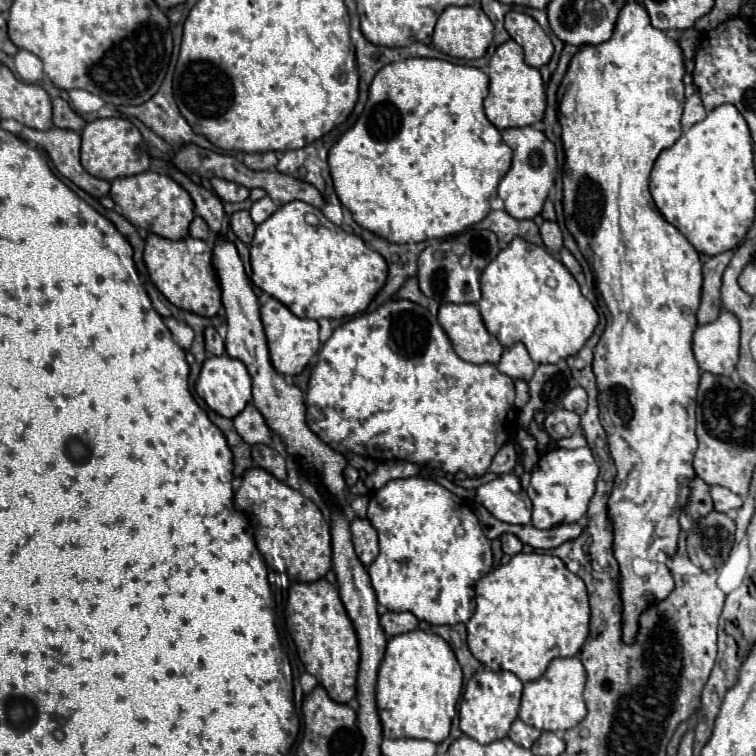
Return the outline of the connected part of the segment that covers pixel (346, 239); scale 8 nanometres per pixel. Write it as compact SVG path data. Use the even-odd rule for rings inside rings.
M300 200L280 206L268 220L256 226L250 262L252 282L260 290L280 300L298 318L310 320L346 318L364 312L388 276L382 254L368 248L358 234L342 230L318 208ZM308 214L316 216L314 224L308 224Z

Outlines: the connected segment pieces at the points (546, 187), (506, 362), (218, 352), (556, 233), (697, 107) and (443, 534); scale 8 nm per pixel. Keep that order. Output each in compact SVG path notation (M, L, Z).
M506 128L502 130L504 142L512 148L512 166L506 176L498 184L498 196L504 200L504 210L516 220L530 220L542 212L546 196L554 186L554 172L556 172L556 148L544 136L544 132L526 128Z
M514 344L512 348L506 348L500 362L498 362L498 370L506 376L510 376L512 380L524 380L528 382L530 376L534 376L536 364L532 362L532 358L528 356L528 350L524 344Z
M208 326L206 328L206 352L210 354L210 356L222 356L226 350L224 350L224 340L218 336L218 332L212 328L212 326Z
M544 222L540 226L540 234L542 234L544 246L546 246L546 250L550 254L562 250L562 232L560 232L560 228L558 228L556 222Z
M692 94L686 104L684 104L684 114L682 114L682 126L684 128L690 128L694 126L696 122L704 120L706 118L706 110L702 106L702 100L698 94Z
M412 476L406 480L390 480L390 484L376 490L370 496L368 520L380 538L380 554L368 566L378 602L390 612L412 612L418 620L428 624L466 624L476 608L476 582L492 570L490 540L482 534L472 508L440 484Z

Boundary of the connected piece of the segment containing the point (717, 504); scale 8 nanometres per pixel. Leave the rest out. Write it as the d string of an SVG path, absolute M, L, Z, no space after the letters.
M712 486L710 488L710 494L712 494L712 500L714 500L714 510L718 512L728 512L728 510L738 510L742 508L742 498L732 494L728 488L722 488L722 486Z

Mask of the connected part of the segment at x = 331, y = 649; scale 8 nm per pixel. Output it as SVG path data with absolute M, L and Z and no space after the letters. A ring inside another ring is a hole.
M324 578L312 584L292 584L286 604L286 622L296 622L292 638L306 670L318 680L320 686L326 688L334 702L348 704L356 696L360 652L354 626L348 620L338 590Z

